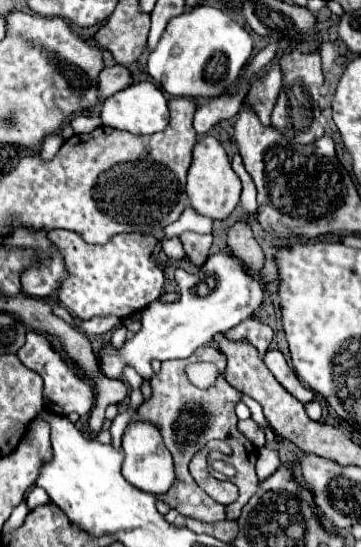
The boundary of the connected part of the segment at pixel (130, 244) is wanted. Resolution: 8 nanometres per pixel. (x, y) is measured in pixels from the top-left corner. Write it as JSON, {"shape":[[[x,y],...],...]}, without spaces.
{"shape":[[[52,230],[48,232],[48,238],[56,242],[56,248],[62,252],[70,270],[68,280],[64,280],[58,290],[58,298],[76,318],[86,320],[108,314],[128,318],[160,298],[164,284],[162,270],[150,258],[154,246],[158,244],[154,236],[132,232],[116,234],[106,244],[88,244],[76,232]]]}

